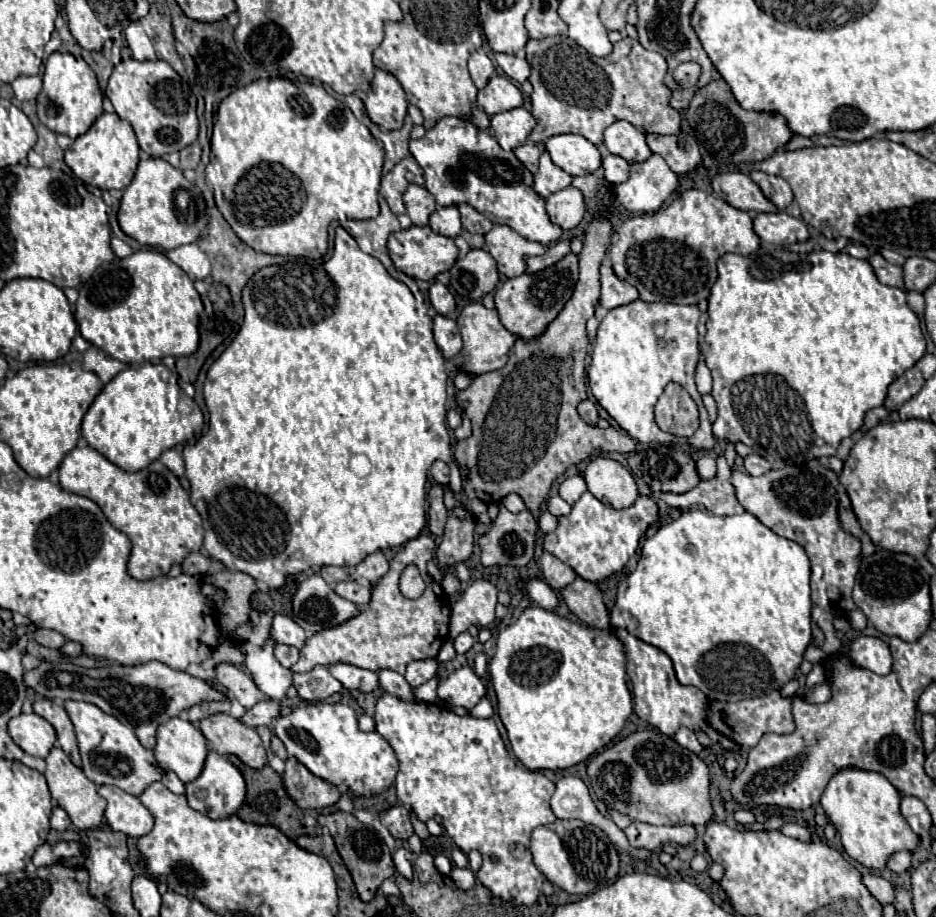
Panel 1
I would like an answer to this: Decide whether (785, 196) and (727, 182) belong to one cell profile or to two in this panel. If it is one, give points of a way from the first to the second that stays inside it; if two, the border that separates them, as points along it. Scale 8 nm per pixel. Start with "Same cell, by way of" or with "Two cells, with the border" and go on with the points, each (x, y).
Two cells, with the border (749, 175), (749, 177), (759, 186), (759, 189), (761, 189), (763, 195), (767, 199), (769, 199), (771, 203), (774, 203), (778, 207), (778, 210)

